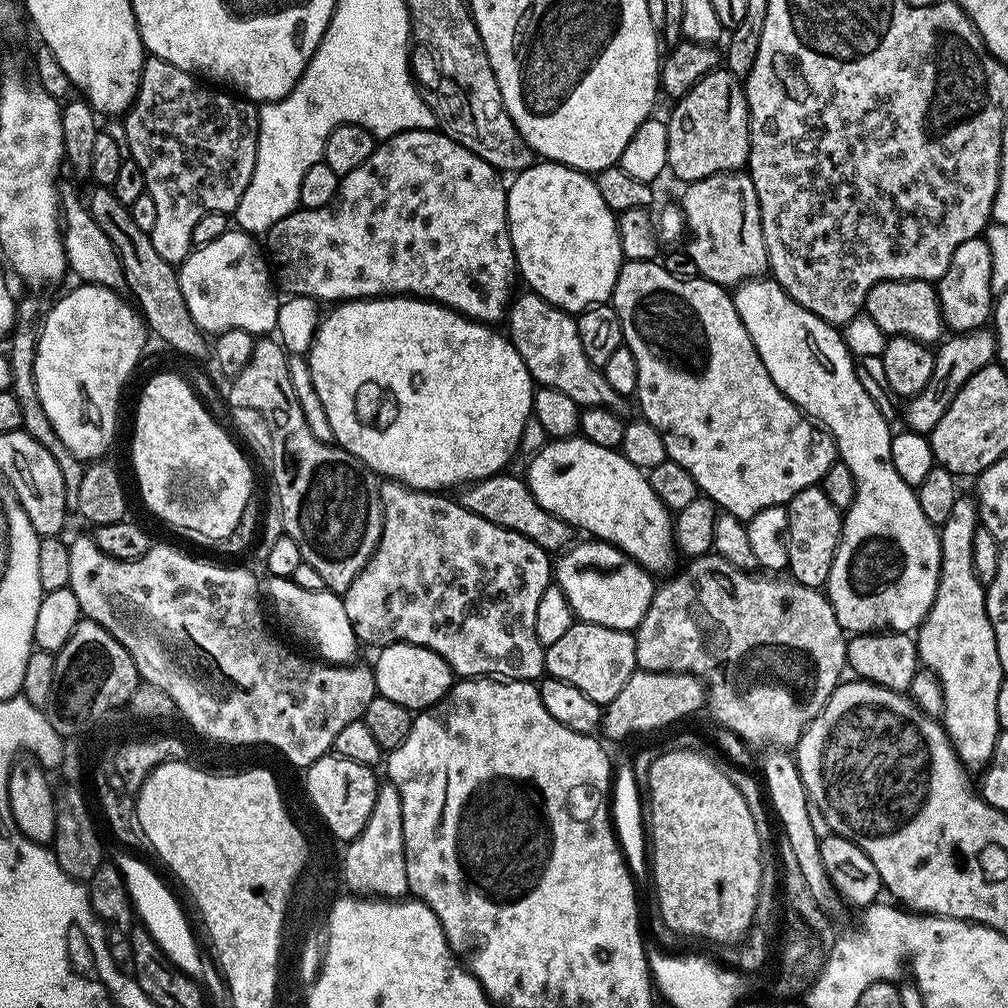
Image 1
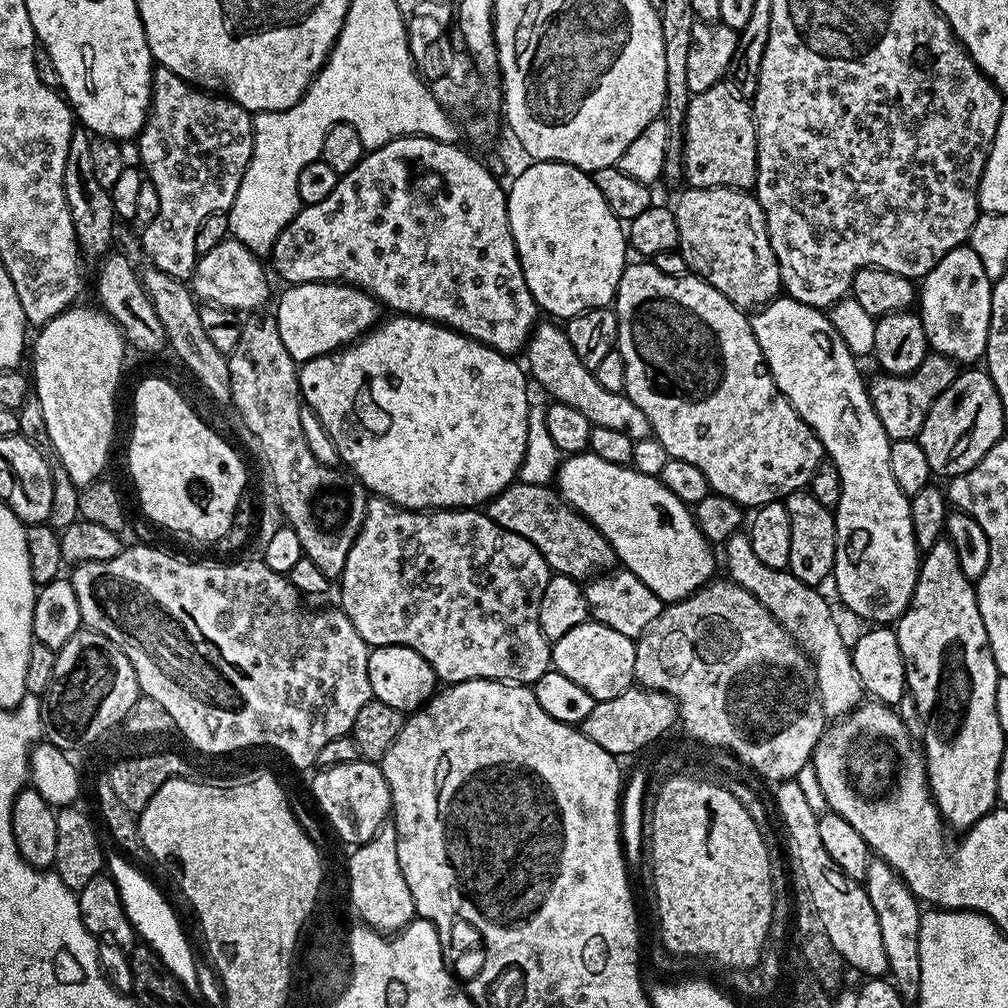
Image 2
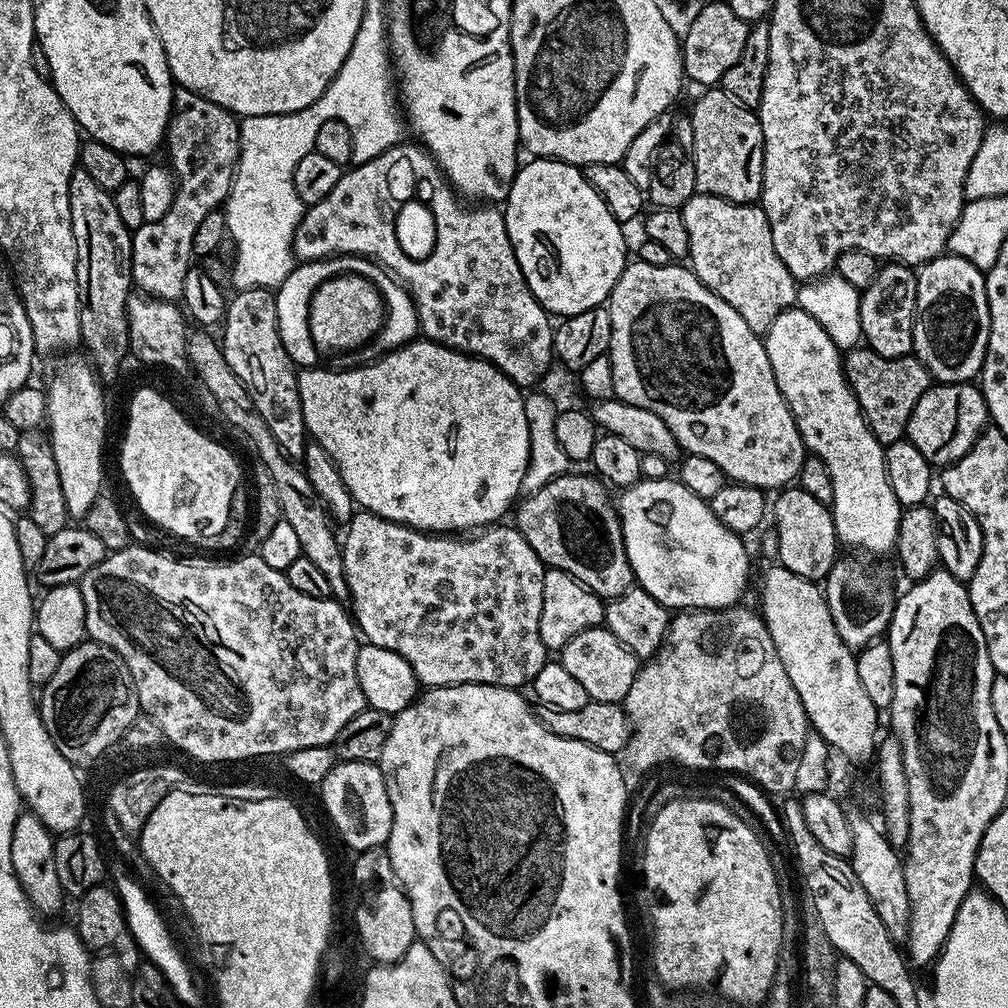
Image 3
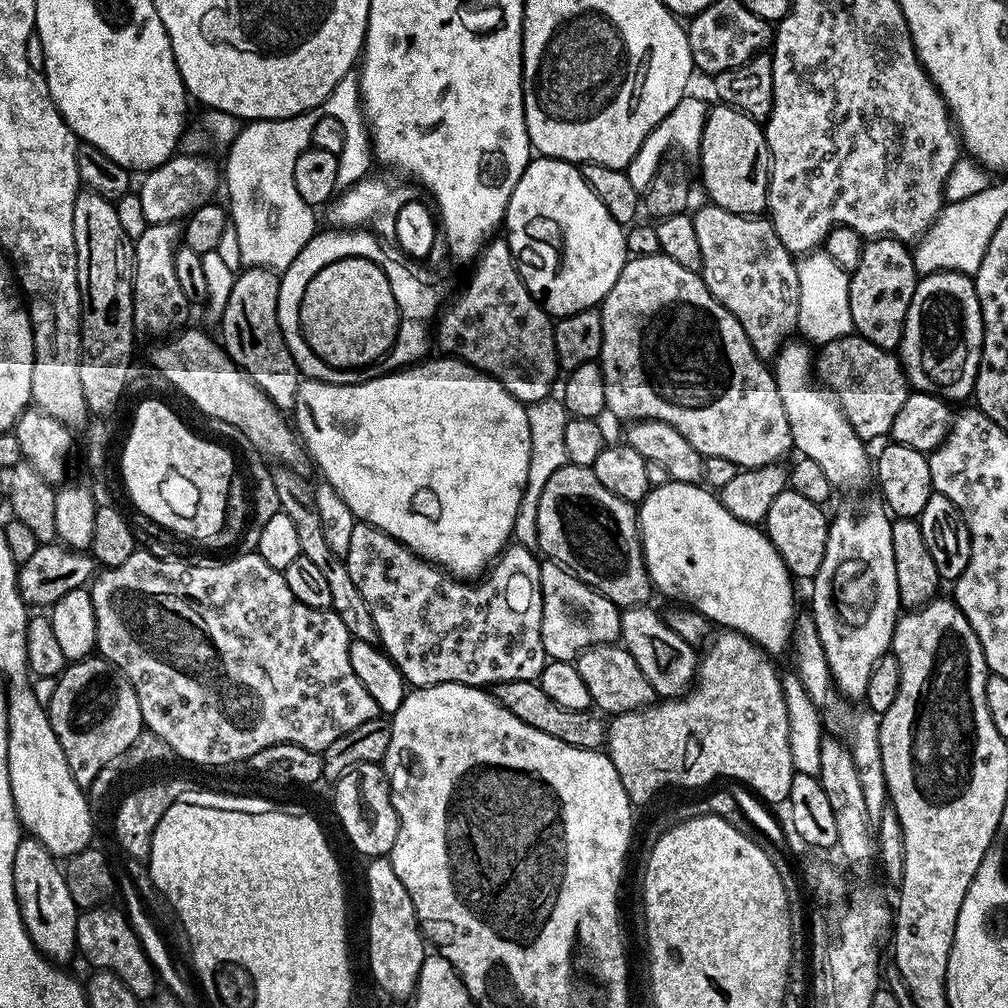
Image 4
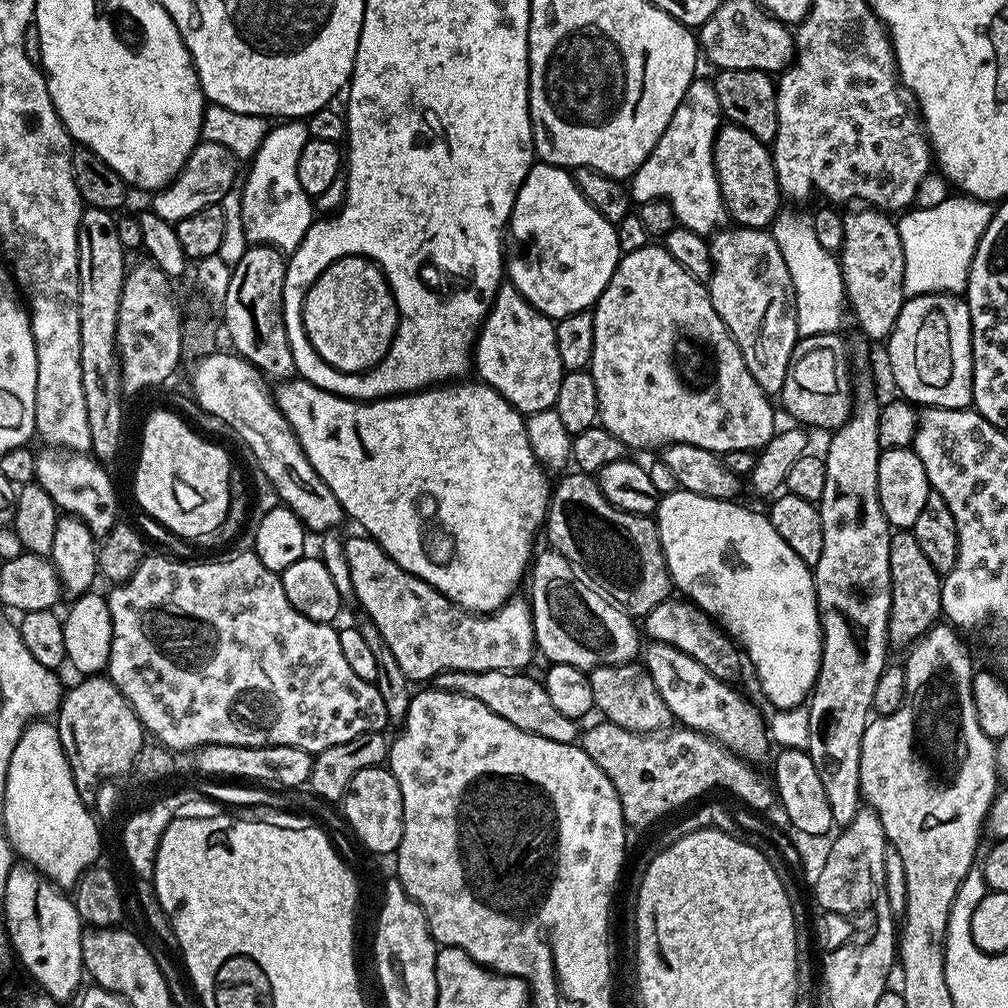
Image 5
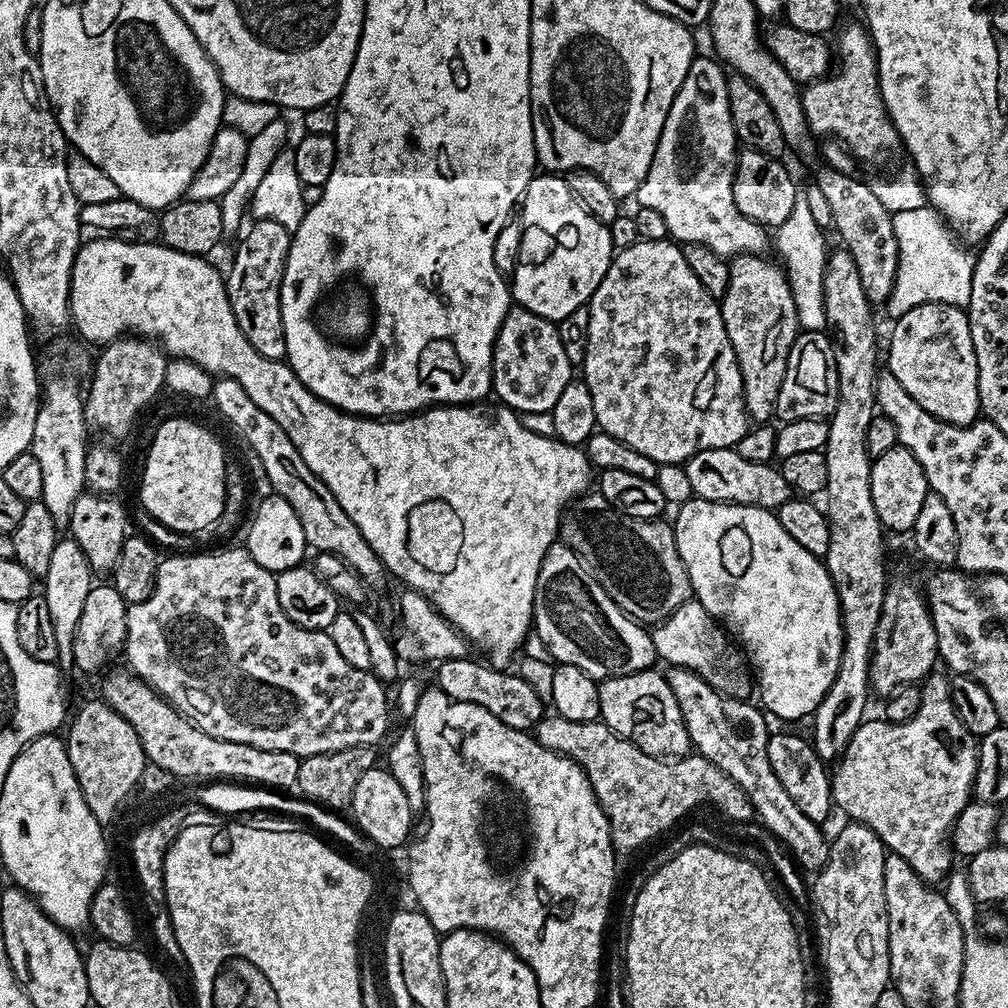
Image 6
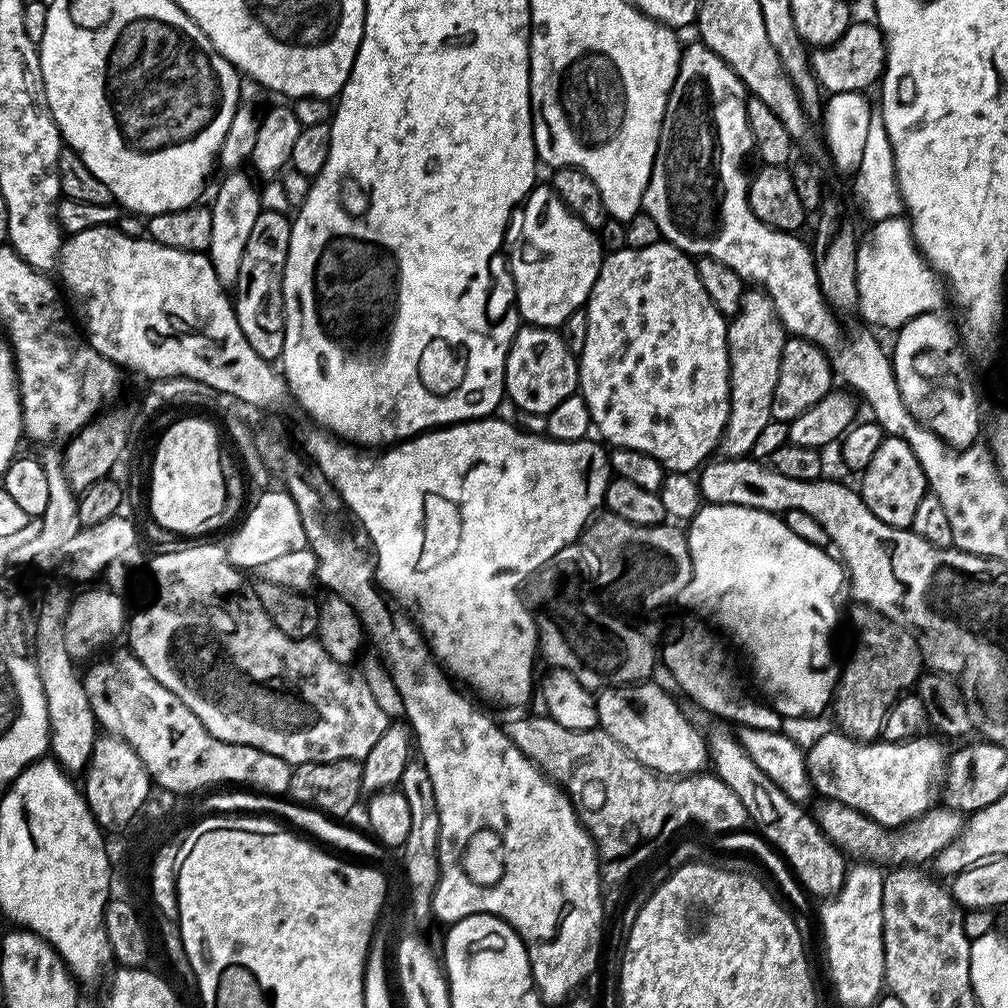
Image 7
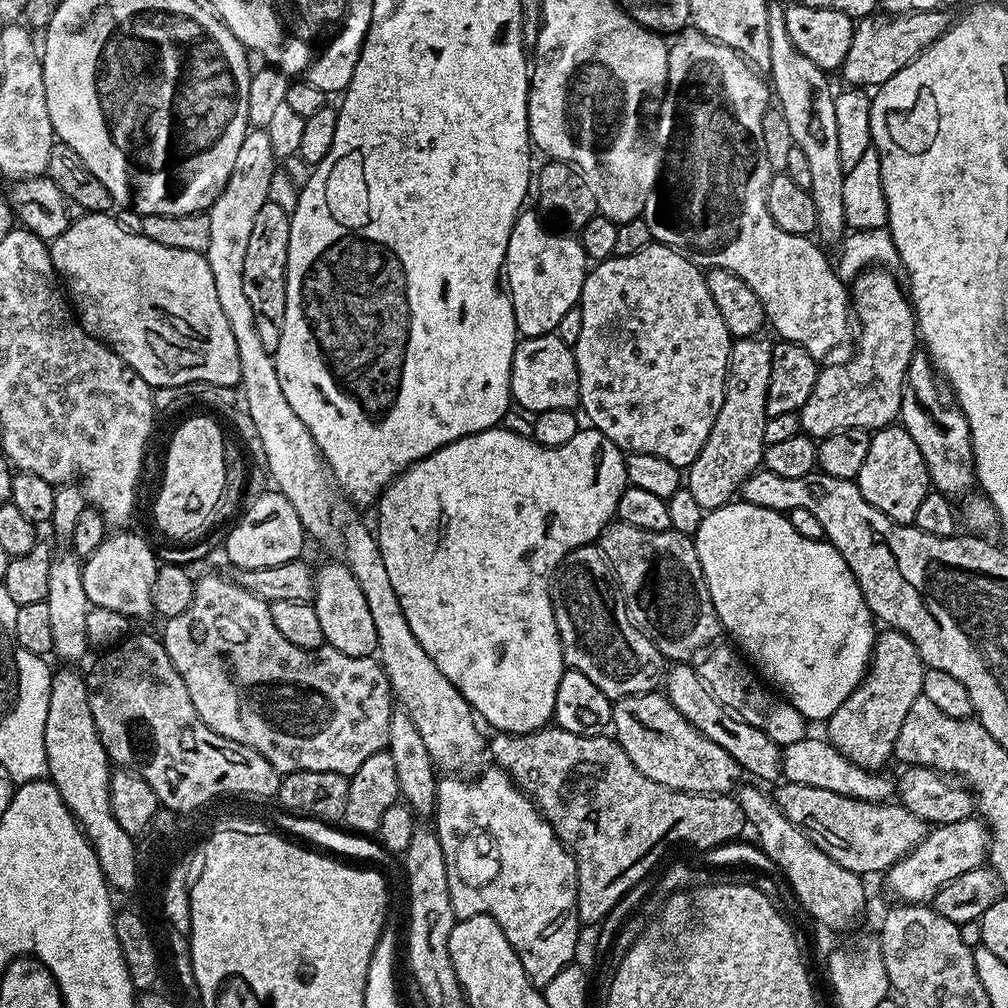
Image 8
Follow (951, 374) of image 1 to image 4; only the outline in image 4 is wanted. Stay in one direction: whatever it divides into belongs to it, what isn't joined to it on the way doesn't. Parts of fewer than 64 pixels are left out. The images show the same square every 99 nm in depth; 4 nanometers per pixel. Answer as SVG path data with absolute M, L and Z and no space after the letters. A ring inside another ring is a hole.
M855 334L823 345L815 353L814 376L836 397L850 426L854 426L865 442L876 440L879 436L887 437L891 433L894 418L898 410L902 410L910 391L908 375L904 373L899 355L895 351L874 346L874 342Z

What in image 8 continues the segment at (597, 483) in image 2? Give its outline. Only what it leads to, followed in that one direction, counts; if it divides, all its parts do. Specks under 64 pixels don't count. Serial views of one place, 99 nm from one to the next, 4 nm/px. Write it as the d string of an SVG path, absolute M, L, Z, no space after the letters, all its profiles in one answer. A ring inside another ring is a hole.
M731 503L721 508L711 509L698 526L694 537L696 553L702 562L706 582L710 586L710 598L714 598L714 610L718 610L718 618L723 631L727 635L729 632L741 644L739 647L751 657L755 667L783 693L786 699L809 722L816 722L816 720L820 720L820 722L827 721L828 717L834 714L834 710L838 710L838 706L842 706L842 702L846 702L848 695L858 687L860 681L864 678L864 673L868 671L872 659L872 647L875 646L878 635L877 621L874 619L871 610L866 606L866 598L862 594L850 566L846 566L846 558L842 558L842 554L838 554L838 550L834 545L828 543L827 539L811 540L810 538L802 538L802 534L798 534L798 530L794 530L794 526L783 512L775 512L769 508L754 506L753 504L743 506L744 508L736 507L735 503Z

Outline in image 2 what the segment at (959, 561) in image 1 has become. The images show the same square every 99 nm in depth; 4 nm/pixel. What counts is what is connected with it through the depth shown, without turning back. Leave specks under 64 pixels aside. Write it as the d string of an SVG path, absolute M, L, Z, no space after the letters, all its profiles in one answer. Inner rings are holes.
M947 538L936 540L934 546L923 553L920 579L916 582L912 601L894 627L898 646L902 646L907 691L913 698L918 716L923 718L922 755L928 770L928 788L941 817L951 827L953 824L959 830L967 830L997 807L996 783L1002 750L1006 746L1006 733L1002 726L998 726L998 714L994 710L998 673L986 638L986 626L982 626L982 614L978 614L976 590L973 581L962 574L958 554Z

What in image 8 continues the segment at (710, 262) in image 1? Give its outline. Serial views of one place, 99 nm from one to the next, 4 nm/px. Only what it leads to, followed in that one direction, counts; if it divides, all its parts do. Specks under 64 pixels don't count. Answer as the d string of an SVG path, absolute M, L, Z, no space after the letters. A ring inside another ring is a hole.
M760 336L733 339L728 352L728 377L722 398L722 410L714 418L714 430L706 438L706 446L686 469L686 487L698 506L706 510L721 508L733 503L744 483L753 476L764 462L764 431L766 414L766 390L770 390L770 358L773 341Z

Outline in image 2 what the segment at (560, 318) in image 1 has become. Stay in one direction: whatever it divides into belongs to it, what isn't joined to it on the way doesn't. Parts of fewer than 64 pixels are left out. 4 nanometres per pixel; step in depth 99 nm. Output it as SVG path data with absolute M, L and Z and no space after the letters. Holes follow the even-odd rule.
M537 323L532 329L532 339L524 351L525 358L528 358L526 366L533 381L537 381L552 396L550 398L553 401L579 410L592 423L593 428L619 430L633 442L651 436L652 427L646 414L642 414L642 410L638 410L638 406L634 406L634 402L630 402L623 392L602 390L602 385L596 381L595 371L582 366L578 354L574 353L567 331L561 325L560 328L556 325L559 323L548 323L552 324Z

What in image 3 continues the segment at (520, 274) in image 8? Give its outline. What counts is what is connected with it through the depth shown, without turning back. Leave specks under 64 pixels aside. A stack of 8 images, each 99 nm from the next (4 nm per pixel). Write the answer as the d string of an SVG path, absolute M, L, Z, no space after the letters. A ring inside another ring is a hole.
M532 158L529 161L525 168L523 165L517 171L516 177L513 178L512 185L508 191L508 198L502 204L506 230L510 234L510 242L516 251L518 266L522 270L522 274L526 278L526 282L530 286L536 301L553 317L573 316L574 314L582 314L582 310L601 307L607 301L608 295L614 290L614 286L618 282L618 278L622 274L626 263L626 257L624 257L624 232L620 229L623 228L621 221L616 220L614 214L610 214L606 202L602 202L602 198L596 193L594 186L590 186L590 182L586 182L583 171L577 165L568 164L565 160L554 160L551 158Z

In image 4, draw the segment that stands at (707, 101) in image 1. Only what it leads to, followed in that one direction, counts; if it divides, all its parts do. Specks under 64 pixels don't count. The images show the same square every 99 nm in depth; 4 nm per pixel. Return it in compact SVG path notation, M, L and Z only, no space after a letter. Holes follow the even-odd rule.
M713 103L708 110L706 126L702 130L702 142L698 153L700 160L700 180L704 183L704 192L711 203L722 210L730 210L730 214L763 217L768 210L768 139L764 136L761 121L742 114L742 110L734 110L728 104Z

